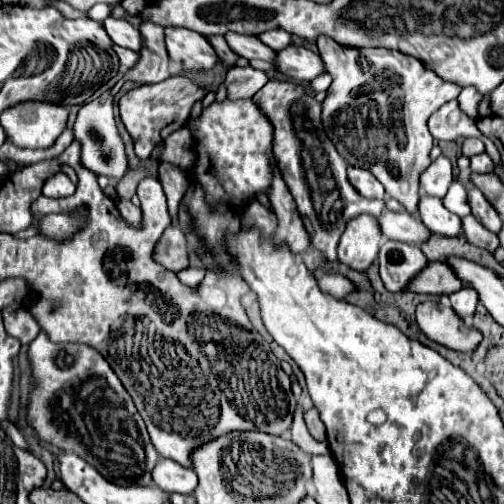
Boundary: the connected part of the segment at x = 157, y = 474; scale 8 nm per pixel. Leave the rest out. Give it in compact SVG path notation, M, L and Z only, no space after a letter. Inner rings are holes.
M161 457L157 467L153 469L153 481L165 493L191 495L197 487L197 475L193 469L187 469L165 457Z

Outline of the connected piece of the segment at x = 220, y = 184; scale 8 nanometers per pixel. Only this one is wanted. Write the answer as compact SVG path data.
M251 99L215 101L203 109L197 125L197 159L193 163L195 181L207 191L209 203L227 203L241 207L259 193L267 193L271 183L273 161L273 127Z

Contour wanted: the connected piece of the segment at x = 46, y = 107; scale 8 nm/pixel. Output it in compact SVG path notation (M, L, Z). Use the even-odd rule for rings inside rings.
M17 103L1 113L1 125L17 147L51 147L67 123L67 109L55 103Z

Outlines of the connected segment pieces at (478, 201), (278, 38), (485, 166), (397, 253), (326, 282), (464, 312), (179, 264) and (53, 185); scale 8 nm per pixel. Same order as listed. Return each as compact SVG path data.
M463 181L463 185L465 185L467 191L469 191L469 203L471 203L471 209L473 209L473 217L475 217L485 229L489 229L489 231L493 231L493 233L501 231L503 221L501 221L499 213L491 207L491 203L483 197L483 193L481 193L477 187L473 187L471 181Z
M273 29L273 31L265 31L261 35L257 35L267 47L271 47L273 51L281 51L285 47L291 45L291 35L285 33L283 29Z
M479 153L471 157L471 171L475 173L491 173L493 171L493 161L487 153Z
M387 241L379 251L379 273L389 293L401 291L427 263L421 249L409 243Z
M341 273L323 275L323 277L319 279L319 285L321 285L323 291L331 293L333 297L341 297L341 299L343 299L345 295L349 295L349 293L355 291L355 285L353 285L345 275L341 275Z
M461 287L459 291L451 293L449 299L451 299L451 307L457 311L457 315L461 315L461 319L473 315L479 303L479 297L471 287Z
M167 227L163 237L159 239L155 253L155 261L167 267L169 271L183 271L189 267L189 255L187 255L187 241L179 227Z
M57 173L55 177L51 177L45 185L43 185L43 195L45 197L69 197L73 193L73 185L71 179L65 173Z

